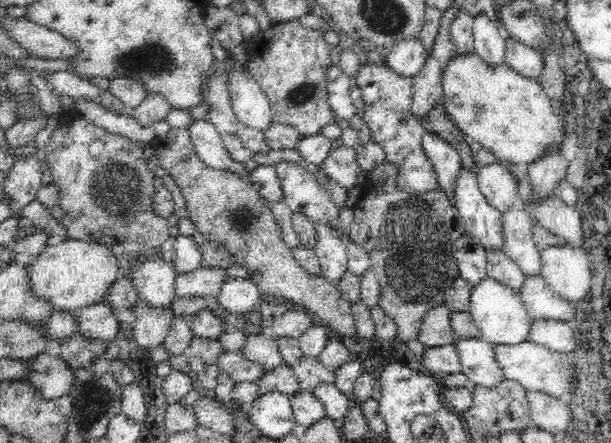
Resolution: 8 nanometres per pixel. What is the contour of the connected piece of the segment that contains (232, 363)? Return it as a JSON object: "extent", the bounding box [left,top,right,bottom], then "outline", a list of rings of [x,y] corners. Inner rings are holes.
{"extent":[216,351,266,383],"outline":[[[222,351],[218,355],[216,365],[234,383],[257,383],[266,374],[265,368],[244,358],[240,352]]]}

